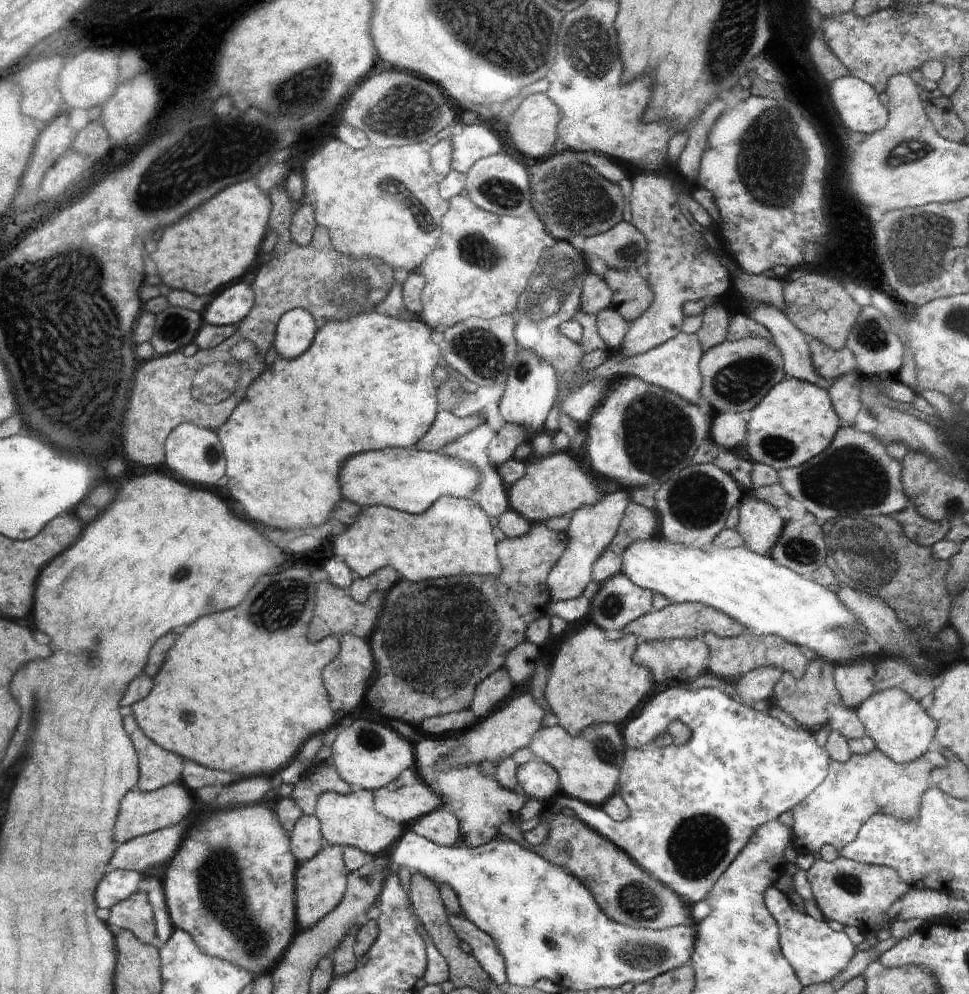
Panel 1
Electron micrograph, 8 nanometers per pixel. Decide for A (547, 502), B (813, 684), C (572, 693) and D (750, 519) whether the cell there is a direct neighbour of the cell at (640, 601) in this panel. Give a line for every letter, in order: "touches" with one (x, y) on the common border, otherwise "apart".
A: apart
B: apart
C: touches (600, 627)
D: apart

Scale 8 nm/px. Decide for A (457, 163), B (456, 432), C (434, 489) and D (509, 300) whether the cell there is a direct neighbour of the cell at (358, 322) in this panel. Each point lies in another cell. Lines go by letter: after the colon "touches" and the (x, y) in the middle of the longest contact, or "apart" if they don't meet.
A: apart
B: touches (428, 430)
C: touches (366, 451)
D: touches (423, 322)

